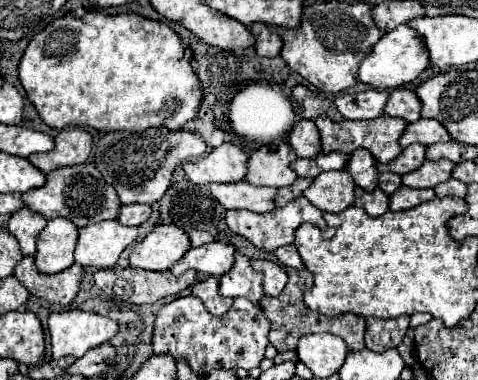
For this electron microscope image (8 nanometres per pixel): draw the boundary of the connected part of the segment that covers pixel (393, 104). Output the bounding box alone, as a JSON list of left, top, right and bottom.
[384,90,420,122]

